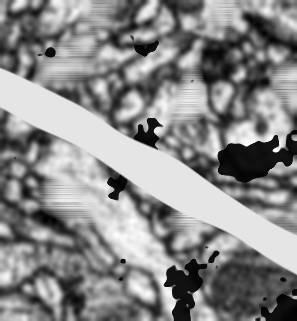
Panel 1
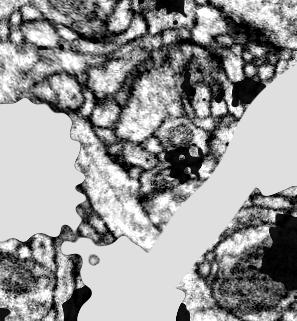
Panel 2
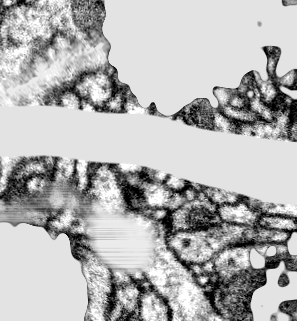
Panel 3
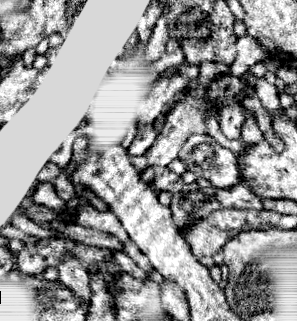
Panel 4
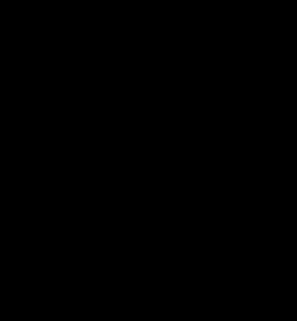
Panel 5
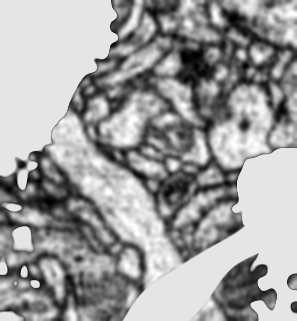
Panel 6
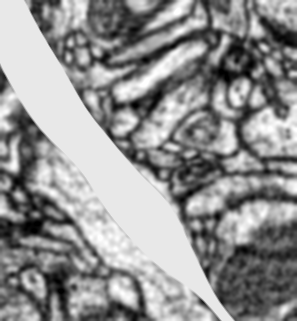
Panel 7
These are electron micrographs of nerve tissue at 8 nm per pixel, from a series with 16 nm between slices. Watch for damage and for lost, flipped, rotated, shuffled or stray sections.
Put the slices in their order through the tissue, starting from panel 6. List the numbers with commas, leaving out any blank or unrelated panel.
6, 1, 7, 4, 2, 3

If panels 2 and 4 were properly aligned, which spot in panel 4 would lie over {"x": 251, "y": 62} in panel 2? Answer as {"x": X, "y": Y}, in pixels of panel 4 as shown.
{"x": 284, "y": 89}

